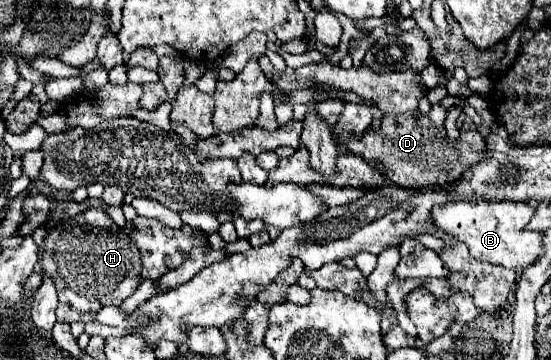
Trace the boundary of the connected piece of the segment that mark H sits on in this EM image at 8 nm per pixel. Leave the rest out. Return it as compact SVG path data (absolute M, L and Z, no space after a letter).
M89 209L73 219L59 219L49 229L41 253L41 273L45 277L53 277L53 283L57 285L57 320L87 323L95 318L101 307L121 305L137 291L137 285L141 283L141 259L131 237L115 223L111 225L111 219L103 209Z

